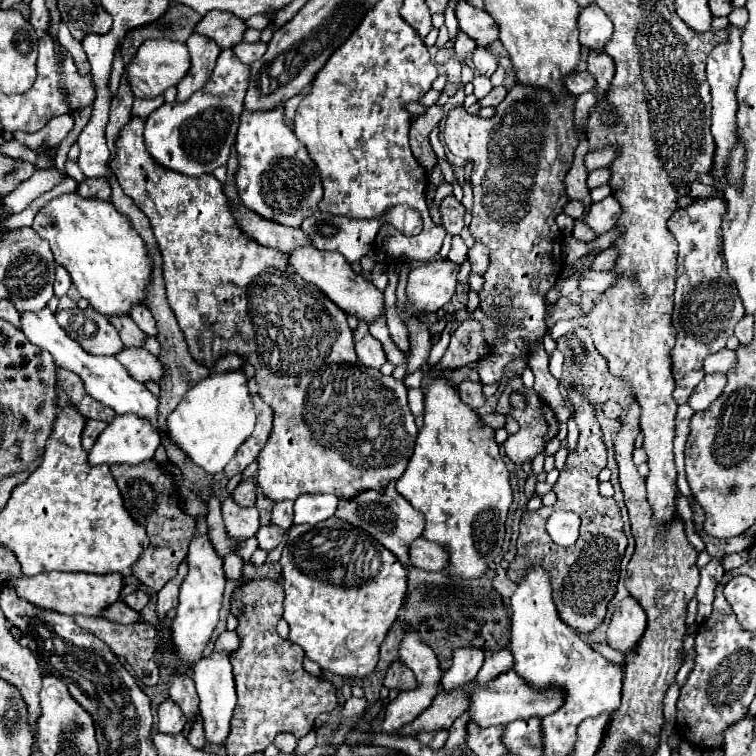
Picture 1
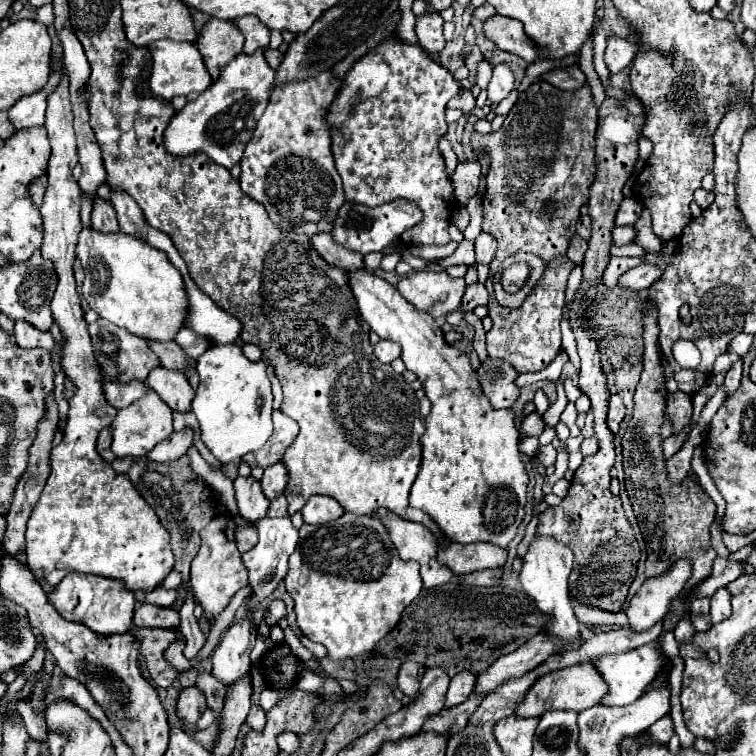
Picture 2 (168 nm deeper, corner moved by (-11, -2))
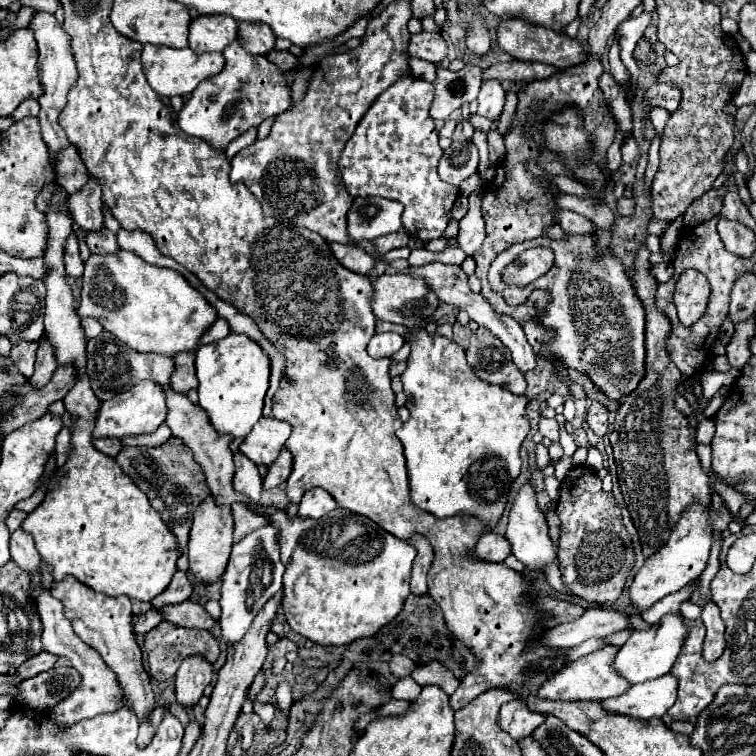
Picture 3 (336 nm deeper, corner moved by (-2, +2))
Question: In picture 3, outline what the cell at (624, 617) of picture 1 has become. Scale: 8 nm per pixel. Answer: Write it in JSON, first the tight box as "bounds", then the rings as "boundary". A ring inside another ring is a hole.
{"bounds":[629,506,713,614],"boundary":[[[699,506],[687,508],[683,518],[679,518],[679,522],[675,524],[675,530],[671,532],[667,546],[663,546],[663,550],[659,550],[651,558],[647,558],[643,568],[633,578],[633,584],[629,588],[629,600],[631,600],[635,614],[645,612],[655,602],[659,602],[663,596],[667,596],[669,592],[675,592],[675,590],[683,588],[685,584],[689,584],[691,580],[701,576],[701,572],[707,564],[707,558],[709,558],[711,544],[713,544],[711,534],[713,534],[713,530],[709,528],[709,512],[699,510]]]}

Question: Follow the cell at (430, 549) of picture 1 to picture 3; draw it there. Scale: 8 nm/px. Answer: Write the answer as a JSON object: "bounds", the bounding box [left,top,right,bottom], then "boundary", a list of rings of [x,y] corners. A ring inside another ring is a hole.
{"bounds":[469,532,511,562],"boundary":[[[491,532],[491,534],[481,534],[477,546],[469,554],[483,562],[503,562],[511,554],[511,550],[505,536]]]}

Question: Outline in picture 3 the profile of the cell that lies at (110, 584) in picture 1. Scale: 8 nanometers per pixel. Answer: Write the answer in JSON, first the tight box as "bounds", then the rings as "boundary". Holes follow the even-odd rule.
{"bounds":[51,576,155,720],"boundary":[[[65,576],[51,588],[51,594],[59,598],[65,606],[65,616],[69,618],[75,634],[93,650],[101,654],[105,664],[117,674],[123,688],[125,700],[131,704],[131,710],[141,720],[155,708],[155,692],[149,674],[141,662],[141,650],[131,632],[131,600],[127,596],[107,596],[91,590],[75,576]]]}

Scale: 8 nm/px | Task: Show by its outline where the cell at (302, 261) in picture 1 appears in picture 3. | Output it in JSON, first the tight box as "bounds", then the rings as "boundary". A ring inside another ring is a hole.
{"bounds":[395,326,529,532],"boundary":[[[411,326],[403,338],[411,344],[407,368],[401,374],[403,392],[407,394],[405,406],[411,416],[395,434],[405,448],[411,502],[433,516],[473,516],[483,524],[485,532],[491,532],[499,524],[509,488],[521,472],[519,448],[529,432],[529,420],[525,414],[529,398],[481,382],[467,364],[465,350],[441,334],[429,334],[425,328]]]}

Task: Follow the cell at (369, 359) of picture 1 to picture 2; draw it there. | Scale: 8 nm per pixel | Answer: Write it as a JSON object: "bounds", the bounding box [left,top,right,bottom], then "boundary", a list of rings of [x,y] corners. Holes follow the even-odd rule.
{"bounds":[374,340,400,364],"boundary":[[[380,340],[380,342],[374,346],[374,354],[376,354],[376,358],[378,358],[382,364],[390,364],[392,360],[396,360],[396,358],[400,356],[400,346],[396,346],[394,342]]]}

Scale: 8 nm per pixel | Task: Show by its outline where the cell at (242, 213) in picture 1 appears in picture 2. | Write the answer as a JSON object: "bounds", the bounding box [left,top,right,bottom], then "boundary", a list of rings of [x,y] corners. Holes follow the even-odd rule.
{"bounds":[312,234,364,270],"boundary":[[[330,234],[312,236],[312,246],[332,266],[338,266],[338,268],[344,268],[344,270],[364,268],[364,256],[356,254],[352,250],[344,250],[344,246],[340,246]]]}

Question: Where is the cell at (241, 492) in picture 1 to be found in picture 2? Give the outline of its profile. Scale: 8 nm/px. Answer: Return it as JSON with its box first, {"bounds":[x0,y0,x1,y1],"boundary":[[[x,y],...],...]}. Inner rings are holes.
{"bounds":[262,462,288,500],"boundary":[[[278,462],[274,466],[268,466],[264,470],[262,490],[268,496],[268,500],[274,500],[276,496],[280,496],[284,492],[286,484],[288,484],[288,470],[286,470],[286,466],[282,462]]]}

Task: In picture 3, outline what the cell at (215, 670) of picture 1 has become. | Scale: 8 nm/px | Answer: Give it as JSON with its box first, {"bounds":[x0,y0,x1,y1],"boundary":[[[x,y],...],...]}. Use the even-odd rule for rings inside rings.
{"bounds":[221,526,285,644],"boundary":[[[263,526],[251,534],[247,534],[241,542],[233,544],[233,552],[223,574],[221,586],[221,640],[225,644],[237,644],[243,640],[245,632],[251,626],[251,620],[259,612],[259,608],[281,590],[285,566],[279,562],[279,530],[275,526]]]}

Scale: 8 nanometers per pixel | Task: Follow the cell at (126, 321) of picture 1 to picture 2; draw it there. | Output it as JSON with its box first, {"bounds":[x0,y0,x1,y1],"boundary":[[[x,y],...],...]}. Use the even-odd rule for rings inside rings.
{"bounds":[148,342,196,372],"boundary":[[[148,342],[150,350],[160,358],[162,366],[168,370],[184,372],[186,368],[194,368],[196,362],[190,360],[176,342]]]}

